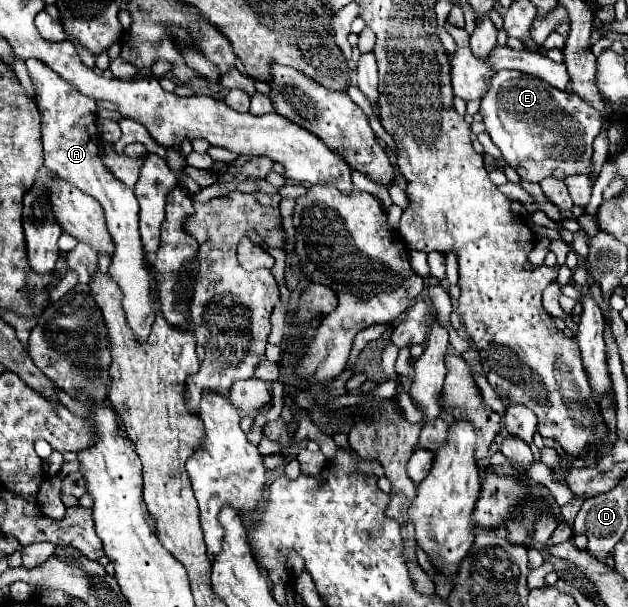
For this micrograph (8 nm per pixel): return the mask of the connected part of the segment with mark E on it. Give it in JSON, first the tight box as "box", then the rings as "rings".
{"box":[480,69,602,207],"rings":[[[502,69],[492,77],[492,85],[480,105],[480,115],[484,117],[484,125],[486,125],[486,131],[492,139],[492,143],[500,149],[502,157],[508,161],[508,165],[512,169],[518,171],[518,175],[522,179],[542,181],[546,177],[556,177],[556,179],[564,181],[564,185],[568,187],[568,193],[570,193],[574,205],[578,205],[578,207],[588,205],[590,193],[592,193],[592,179],[590,179],[592,143],[602,129],[602,119],[596,113],[596,109],[592,109],[576,93],[572,95],[568,91],[554,89],[552,85],[546,85],[546,81],[542,81],[538,77],[530,77],[526,73]]]}

